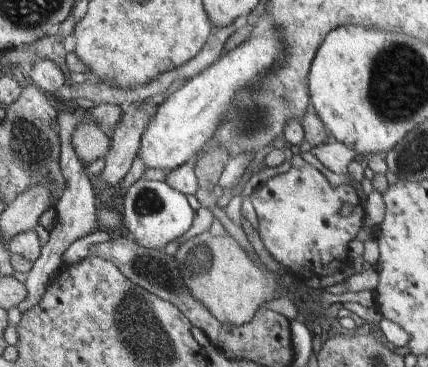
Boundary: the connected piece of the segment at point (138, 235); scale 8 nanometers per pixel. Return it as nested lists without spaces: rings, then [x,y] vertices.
[[[141,178],[129,187],[121,203],[120,213],[126,236],[148,249],[163,249],[172,240],[183,236],[193,223],[194,211],[187,197],[165,181]]]

